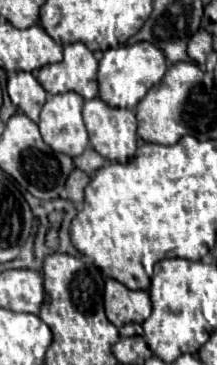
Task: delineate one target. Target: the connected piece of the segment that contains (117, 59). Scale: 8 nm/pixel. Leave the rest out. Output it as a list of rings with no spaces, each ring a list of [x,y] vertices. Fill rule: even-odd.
[[[137,42],[131,46],[111,48],[103,54],[99,62],[99,72],[97,72],[99,98],[109,106],[135,108],[137,102],[147,94],[147,90],[163,78],[165,70],[167,70],[167,62],[163,52],[149,42]]]

